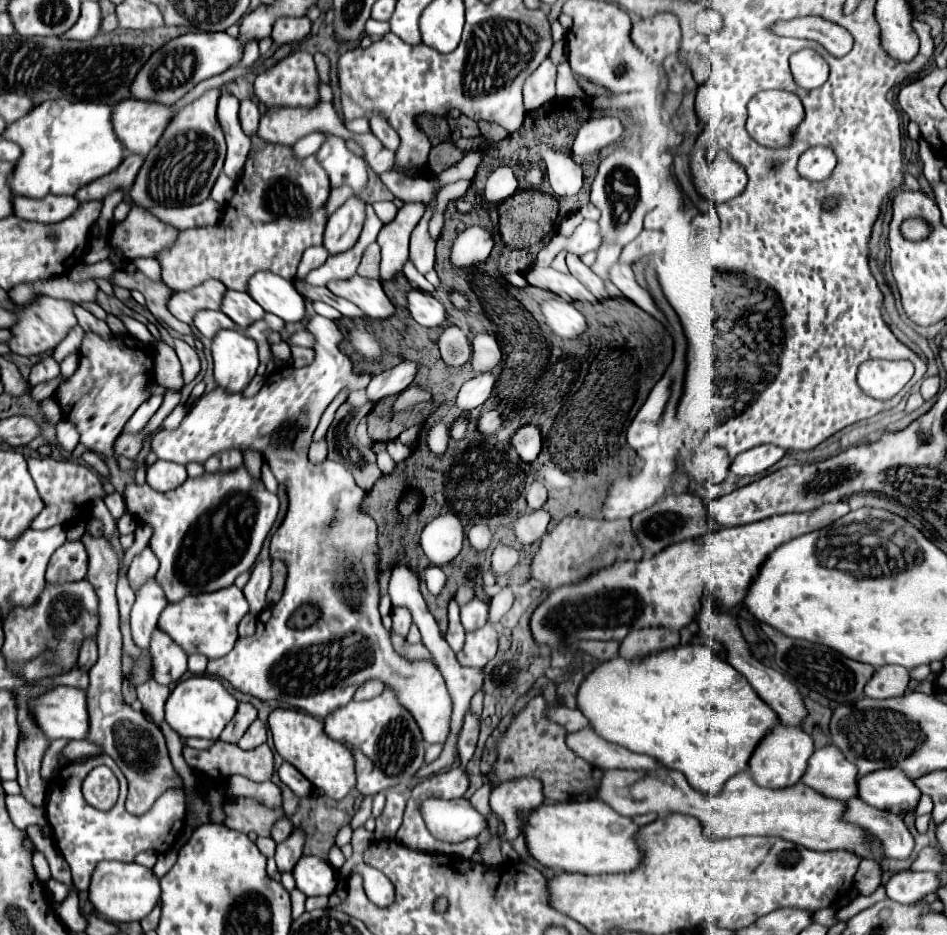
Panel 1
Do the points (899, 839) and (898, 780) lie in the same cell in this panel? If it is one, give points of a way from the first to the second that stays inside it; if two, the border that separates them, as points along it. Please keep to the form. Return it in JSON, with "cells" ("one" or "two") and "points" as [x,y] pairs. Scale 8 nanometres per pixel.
{"cells":"two","points":[[858,798],[862,798],[864,803],[872,807],[890,811],[894,815],[901,816]]}

